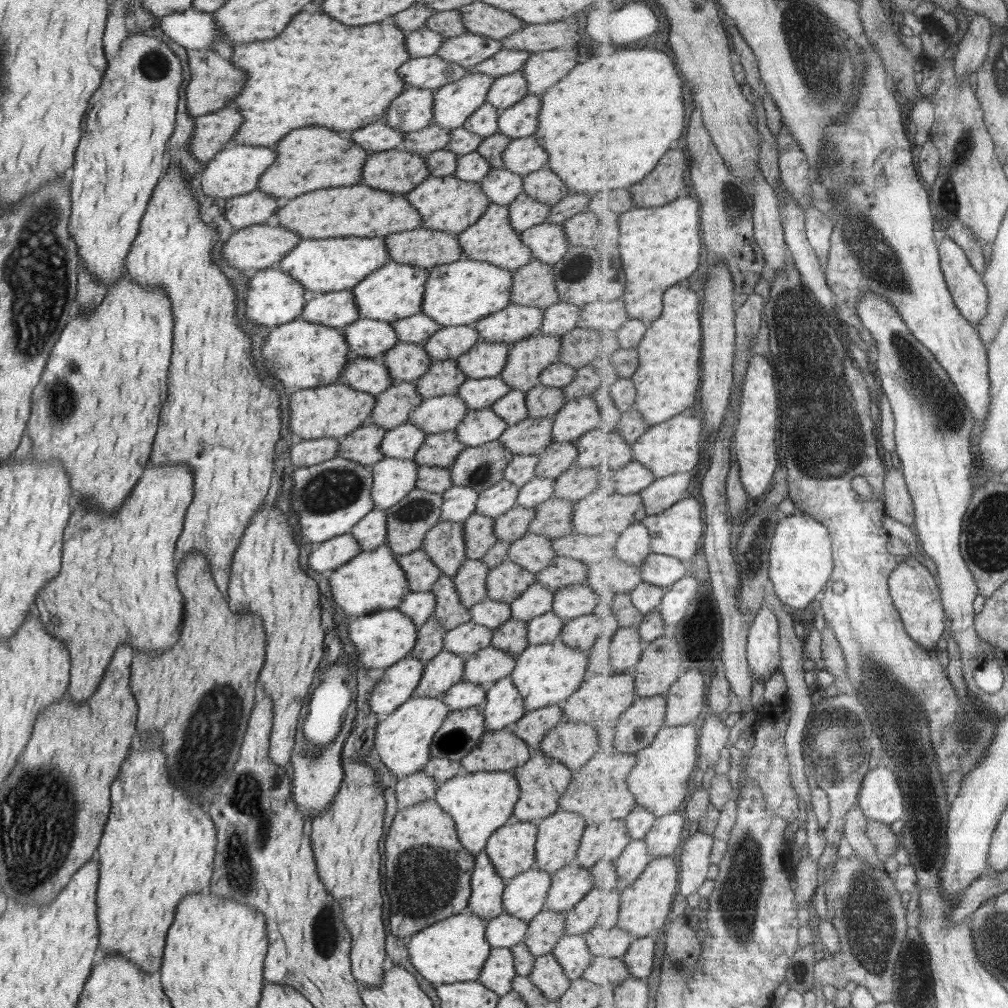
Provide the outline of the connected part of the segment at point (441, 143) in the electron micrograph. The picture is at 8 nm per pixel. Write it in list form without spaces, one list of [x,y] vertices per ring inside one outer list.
[[[430,124],[426,128],[407,133],[402,149],[408,152],[429,154],[445,148],[450,140],[450,129]]]

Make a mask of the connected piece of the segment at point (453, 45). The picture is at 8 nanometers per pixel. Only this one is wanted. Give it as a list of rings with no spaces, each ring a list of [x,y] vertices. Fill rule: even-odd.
[[[464,32],[461,35],[444,39],[437,50],[437,55],[448,62],[468,68],[490,58],[501,49],[500,40]]]

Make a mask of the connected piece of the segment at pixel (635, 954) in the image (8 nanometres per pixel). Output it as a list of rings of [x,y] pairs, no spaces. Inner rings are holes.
[[[646,936],[639,939],[632,945],[628,954],[623,959],[628,963],[632,975],[637,978],[648,978],[652,976],[656,968],[656,956],[658,956],[658,942],[656,936]]]

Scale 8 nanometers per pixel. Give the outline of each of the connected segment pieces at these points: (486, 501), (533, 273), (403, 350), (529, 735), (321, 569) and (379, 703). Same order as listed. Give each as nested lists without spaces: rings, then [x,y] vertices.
[[[506,479],[493,484],[480,492],[476,502],[475,514],[488,515],[492,518],[506,514],[517,505],[519,486]]]
[[[533,259],[512,273],[510,303],[545,310],[560,301],[554,284],[553,265]]]
[[[398,342],[386,350],[381,358],[395,382],[415,383],[430,370],[433,363],[422,343]]]
[[[561,704],[527,711],[517,720],[512,732],[521,738],[532,750],[538,749],[543,736],[556,725],[565,721]]]
[[[351,533],[324,541],[308,556],[308,566],[316,572],[327,575],[339,566],[345,565],[360,553],[359,544]]]
[[[412,656],[389,666],[370,692],[369,705],[372,715],[393,713],[412,697],[418,686],[425,662]]]

